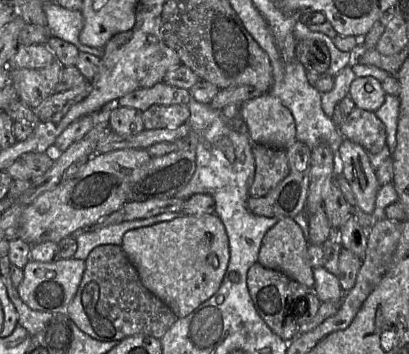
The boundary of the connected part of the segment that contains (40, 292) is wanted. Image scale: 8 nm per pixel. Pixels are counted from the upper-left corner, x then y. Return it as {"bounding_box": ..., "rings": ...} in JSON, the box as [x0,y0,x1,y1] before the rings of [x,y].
{"bounding_box":[17,257,85,314],"rings":[[[74,257],[46,263],[30,260],[23,268],[23,280],[17,291],[24,303],[33,310],[53,314],[66,313],[81,282],[85,261]]]}

